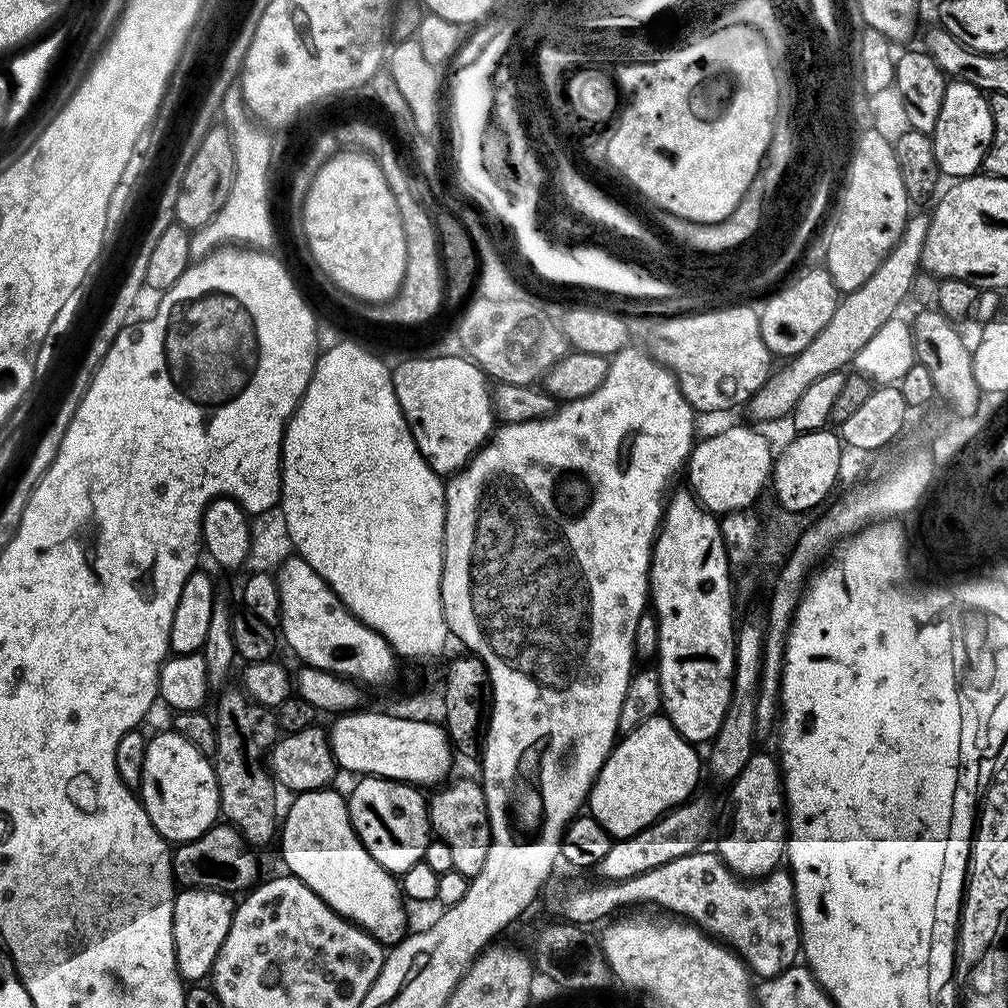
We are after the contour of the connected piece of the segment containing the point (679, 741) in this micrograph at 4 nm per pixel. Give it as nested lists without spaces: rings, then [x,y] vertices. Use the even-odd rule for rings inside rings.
[[[657,714],[642,721],[635,730],[619,737],[618,743],[596,776],[596,781],[592,783],[592,791],[588,793],[586,801],[590,815],[613,838],[636,836],[644,828],[655,824],[664,813],[685,803],[697,791],[700,768],[702,772],[702,756],[696,752],[699,751],[684,740],[682,734],[678,734],[678,730],[668,721],[667,716]]]

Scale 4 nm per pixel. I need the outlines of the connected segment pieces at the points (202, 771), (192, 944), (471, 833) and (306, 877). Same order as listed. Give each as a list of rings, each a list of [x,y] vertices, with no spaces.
[[[175,730],[160,732],[148,740],[138,799],[158,834],[176,846],[206,834],[220,816],[216,769],[213,761],[204,756],[207,755],[201,749]]]
[[[184,888],[175,893],[172,902],[172,937],[176,947],[176,969],[180,972],[181,980],[200,982],[203,976],[205,979],[211,973],[218,950],[222,950],[222,942],[226,942],[228,937],[233,911],[233,897],[219,888]]]
[[[454,780],[436,790],[441,790],[441,792],[430,796],[428,804],[430,828],[438,839],[446,842],[446,846],[450,846],[450,854],[454,857],[455,871],[471,878],[480,873],[480,868],[484,865],[484,859],[488,853],[488,847],[492,844],[486,798],[483,787],[477,781],[475,784],[472,780]]]
[[[331,787],[317,788],[314,792],[301,792],[288,808],[288,817],[283,817],[282,831],[278,836],[280,848],[284,851],[284,864],[289,873],[300,879],[322,902],[326,902],[344,919],[351,921],[358,928],[364,929],[374,939],[385,946],[395,946],[404,939],[408,924],[408,916],[404,913],[405,897],[401,885],[393,873],[388,872],[362,846],[352,828],[352,819],[348,816],[347,799],[332,792]]]

